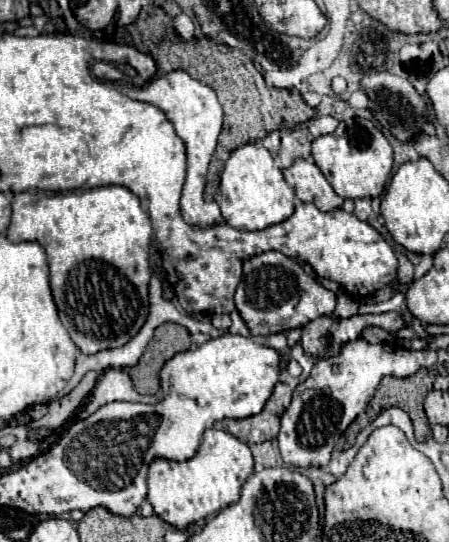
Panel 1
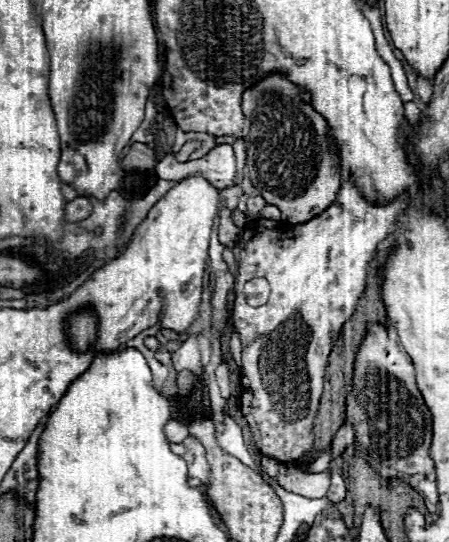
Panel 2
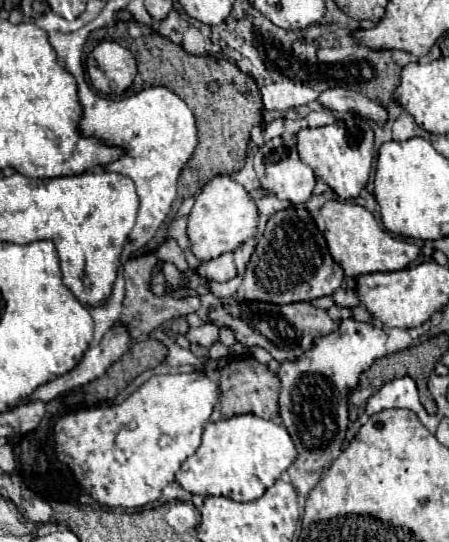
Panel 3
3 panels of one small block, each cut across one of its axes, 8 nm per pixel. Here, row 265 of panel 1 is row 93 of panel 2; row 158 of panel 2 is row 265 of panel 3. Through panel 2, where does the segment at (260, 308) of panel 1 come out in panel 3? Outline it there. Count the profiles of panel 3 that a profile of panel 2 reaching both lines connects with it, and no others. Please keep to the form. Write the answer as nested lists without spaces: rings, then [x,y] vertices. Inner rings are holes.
[[[290,206],[270,216],[264,236],[256,244],[254,258],[246,266],[238,298],[258,298],[274,304],[310,302],[318,296],[330,296],[336,288],[340,288],[342,278],[344,272],[330,256],[314,216],[304,206]]]

